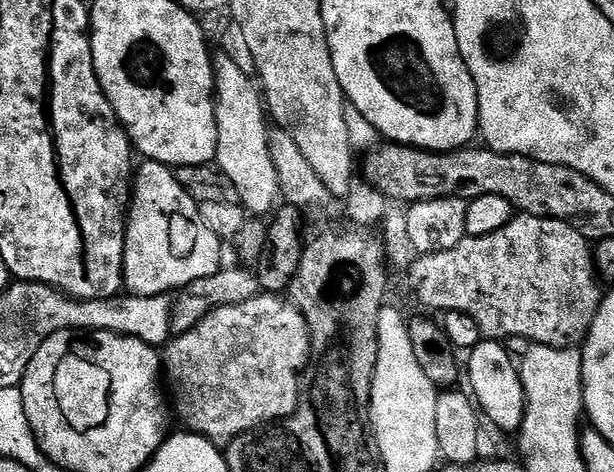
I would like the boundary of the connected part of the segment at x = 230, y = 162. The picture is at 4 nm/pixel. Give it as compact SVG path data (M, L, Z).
M222 51L213 56L212 70L218 123L218 151L214 164L224 172L226 179L230 179L230 183L234 183L234 187L238 187L240 204L249 214L271 214L281 196L278 171L274 171L274 159L270 159L270 118L261 86Z

